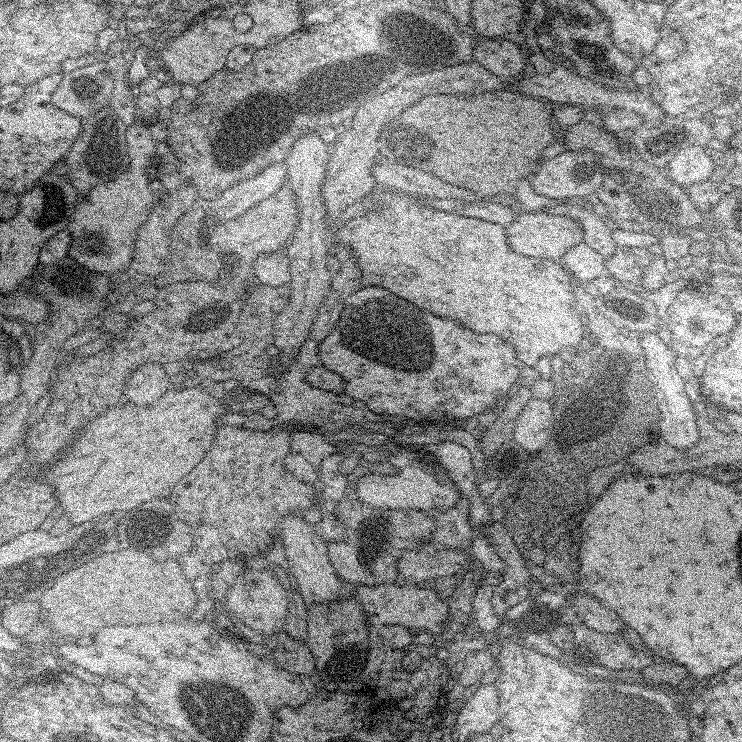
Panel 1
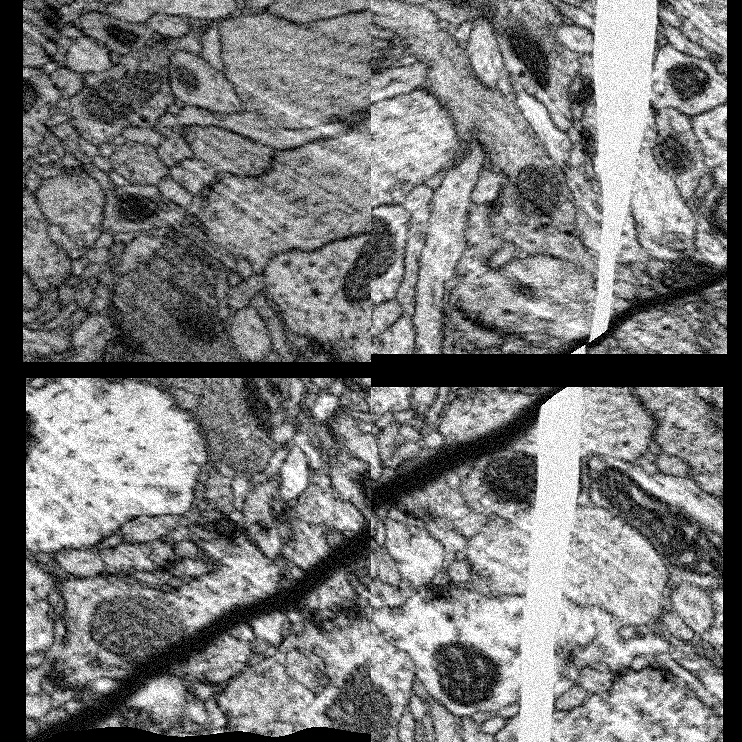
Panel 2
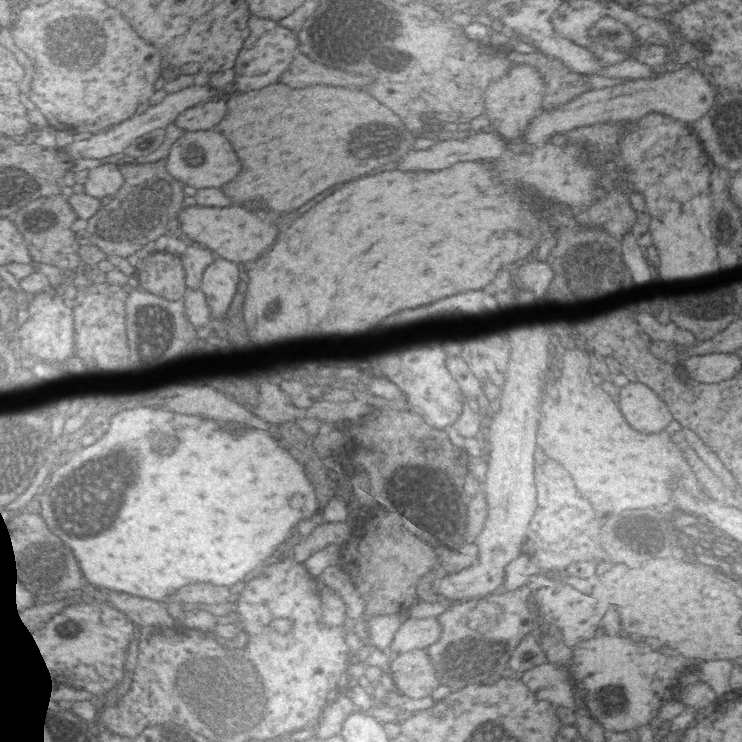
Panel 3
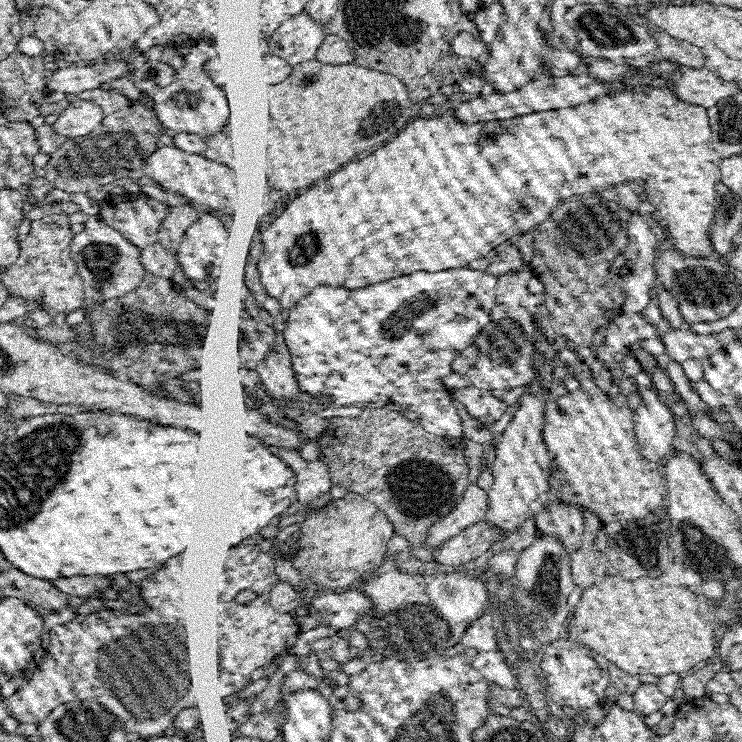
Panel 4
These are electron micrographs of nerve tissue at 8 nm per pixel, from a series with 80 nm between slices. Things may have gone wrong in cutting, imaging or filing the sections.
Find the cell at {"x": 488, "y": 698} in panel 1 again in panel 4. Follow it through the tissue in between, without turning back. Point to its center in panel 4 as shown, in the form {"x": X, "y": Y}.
{"x": 308, "y": 715}

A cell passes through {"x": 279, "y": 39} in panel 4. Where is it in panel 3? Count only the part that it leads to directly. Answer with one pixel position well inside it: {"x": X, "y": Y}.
{"x": 265, "y": 55}

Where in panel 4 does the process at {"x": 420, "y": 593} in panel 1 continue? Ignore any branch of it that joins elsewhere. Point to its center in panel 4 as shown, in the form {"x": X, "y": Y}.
{"x": 473, "y": 542}

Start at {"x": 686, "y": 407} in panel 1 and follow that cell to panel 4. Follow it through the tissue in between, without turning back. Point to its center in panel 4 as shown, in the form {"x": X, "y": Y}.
{"x": 87, "y": 497}

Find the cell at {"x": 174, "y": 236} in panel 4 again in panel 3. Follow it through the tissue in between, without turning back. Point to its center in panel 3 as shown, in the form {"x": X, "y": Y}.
{"x": 194, "y": 261}

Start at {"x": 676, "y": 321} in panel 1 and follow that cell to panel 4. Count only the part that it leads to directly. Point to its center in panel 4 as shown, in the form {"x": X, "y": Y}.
{"x": 44, "y": 269}

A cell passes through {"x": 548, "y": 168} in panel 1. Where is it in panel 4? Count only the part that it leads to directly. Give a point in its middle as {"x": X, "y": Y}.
{"x": 192, "y": 106}

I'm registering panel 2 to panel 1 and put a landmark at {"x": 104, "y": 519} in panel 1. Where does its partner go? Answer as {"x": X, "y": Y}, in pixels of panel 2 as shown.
{"x": 609, "y": 465}

